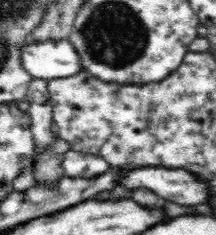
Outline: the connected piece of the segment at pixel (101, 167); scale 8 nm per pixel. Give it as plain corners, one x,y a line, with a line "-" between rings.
69,150
60,155
60,160
64,176
73,179
94,180
110,171
108,162
94,155
84,155

